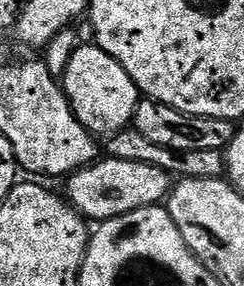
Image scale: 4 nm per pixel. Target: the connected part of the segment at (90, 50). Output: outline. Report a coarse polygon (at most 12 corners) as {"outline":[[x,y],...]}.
{"outline":[[95,43],[74,51],[62,88],[93,135],[129,128],[134,79]]}

